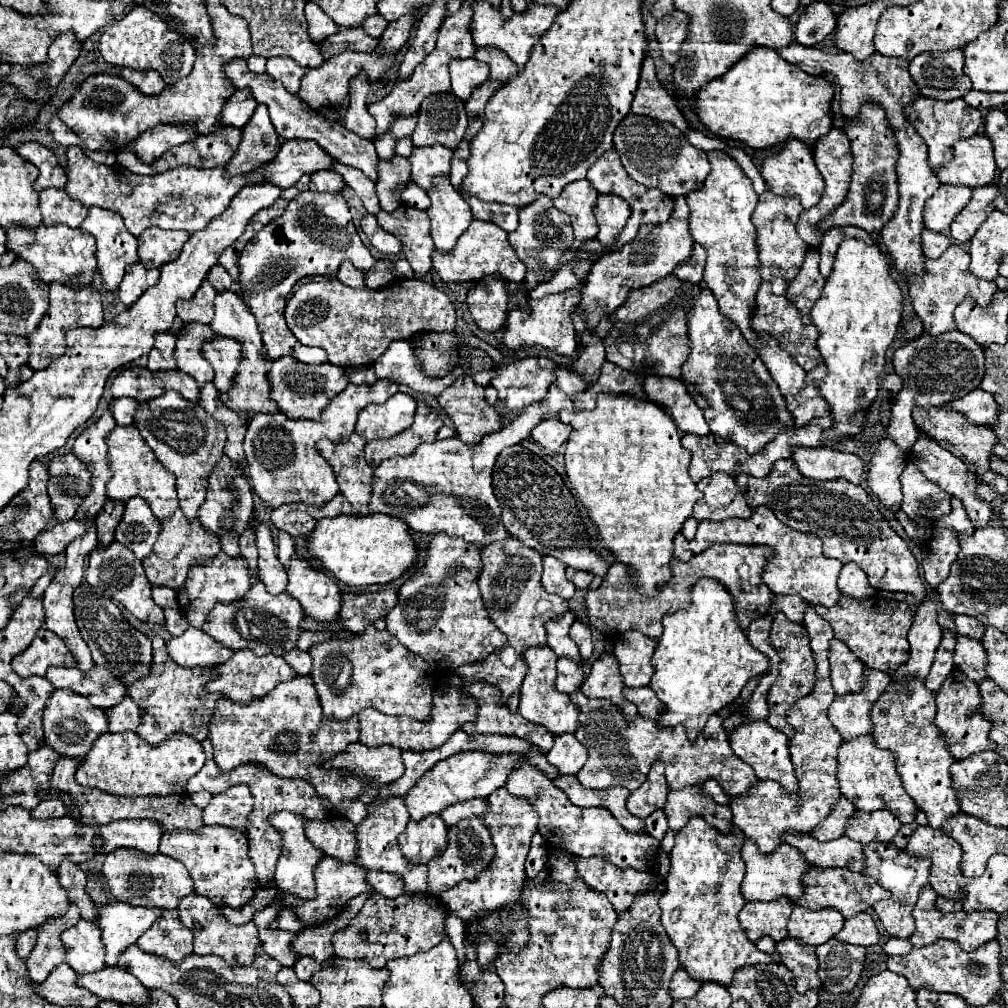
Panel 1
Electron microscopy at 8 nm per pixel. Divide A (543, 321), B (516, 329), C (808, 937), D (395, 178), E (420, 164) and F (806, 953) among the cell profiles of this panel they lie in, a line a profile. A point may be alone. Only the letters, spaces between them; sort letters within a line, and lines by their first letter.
A B
C
D
E
F

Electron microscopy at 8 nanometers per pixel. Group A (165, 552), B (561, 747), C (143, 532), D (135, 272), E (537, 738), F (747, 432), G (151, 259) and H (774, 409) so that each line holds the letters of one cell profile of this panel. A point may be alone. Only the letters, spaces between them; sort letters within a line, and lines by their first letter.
A
B
C
D
E
F H
G

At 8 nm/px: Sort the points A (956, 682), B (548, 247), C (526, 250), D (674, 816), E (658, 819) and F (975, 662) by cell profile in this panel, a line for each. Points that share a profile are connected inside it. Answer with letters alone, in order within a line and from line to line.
A
B C
D
E
F

